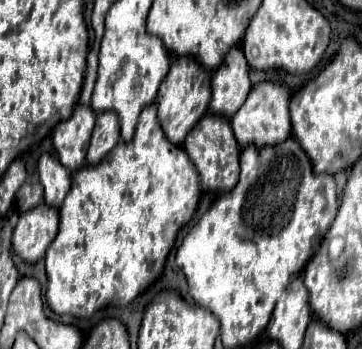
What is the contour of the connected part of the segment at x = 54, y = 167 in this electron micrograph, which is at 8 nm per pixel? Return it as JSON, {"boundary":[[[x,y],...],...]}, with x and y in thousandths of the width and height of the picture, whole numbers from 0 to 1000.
{"boundary":[[[113,444],[108,467],[102,467],[102,490],[108,490],[108,524],[119,530],[124,582],[141,593],[163,593],[196,530],[191,484],[174,484],[174,473],[163,473],[157,450]]]}

